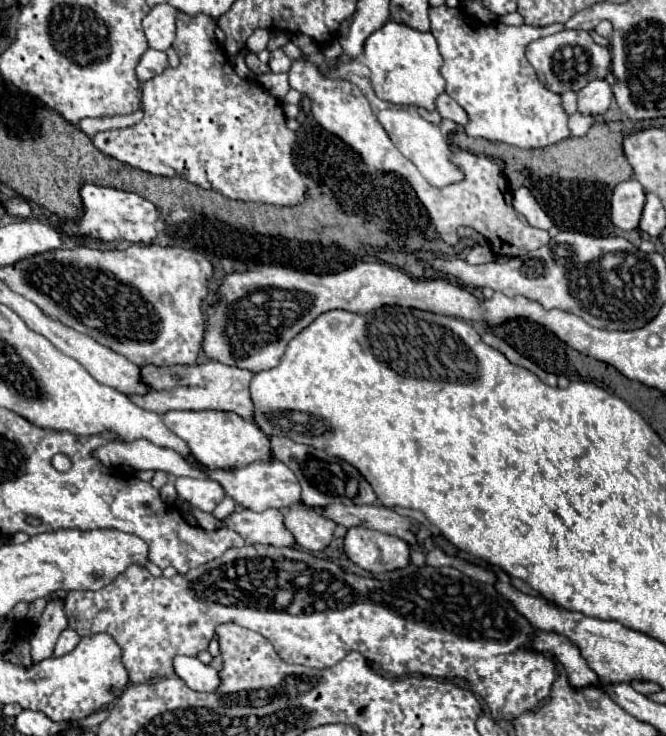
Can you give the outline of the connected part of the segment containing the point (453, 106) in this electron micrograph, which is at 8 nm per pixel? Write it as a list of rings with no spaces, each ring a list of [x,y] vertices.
[[[442,93],[442,95],[436,99],[436,111],[438,111],[444,119],[452,119],[452,121],[458,123],[458,125],[466,125],[466,121],[468,121],[466,111],[464,111],[448,93]]]

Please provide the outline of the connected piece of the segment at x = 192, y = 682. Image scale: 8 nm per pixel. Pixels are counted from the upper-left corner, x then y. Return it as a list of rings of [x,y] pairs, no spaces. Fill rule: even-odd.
[[[176,655],[172,659],[174,673],[194,691],[216,691],[220,685],[218,671],[200,663],[196,657],[186,657],[186,655]]]

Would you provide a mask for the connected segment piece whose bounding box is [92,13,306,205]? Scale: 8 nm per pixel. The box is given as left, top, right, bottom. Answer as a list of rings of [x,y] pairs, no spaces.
[[[178,13],[176,27],[178,31],[172,47],[180,57],[180,65],[176,69],[164,69],[160,75],[142,85],[144,119],[134,127],[94,135],[94,145],[102,153],[136,169],[164,177],[178,175],[204,189],[214,189],[230,199],[244,199],[270,205],[302,203],[306,185],[292,163],[292,145],[296,135],[286,127],[282,105],[270,93],[266,95],[260,85],[240,79],[234,73],[232,65],[228,63],[224,51],[216,41],[216,21],[210,15]]]

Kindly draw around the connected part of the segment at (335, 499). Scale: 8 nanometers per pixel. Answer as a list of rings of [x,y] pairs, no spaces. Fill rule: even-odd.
[[[270,437],[272,459],[286,463],[300,481],[302,501],[310,507],[326,507],[330,503],[342,505],[372,505],[376,503],[376,493],[362,473],[340,457],[332,457],[322,449],[312,449],[310,445],[300,445],[288,437]]]

